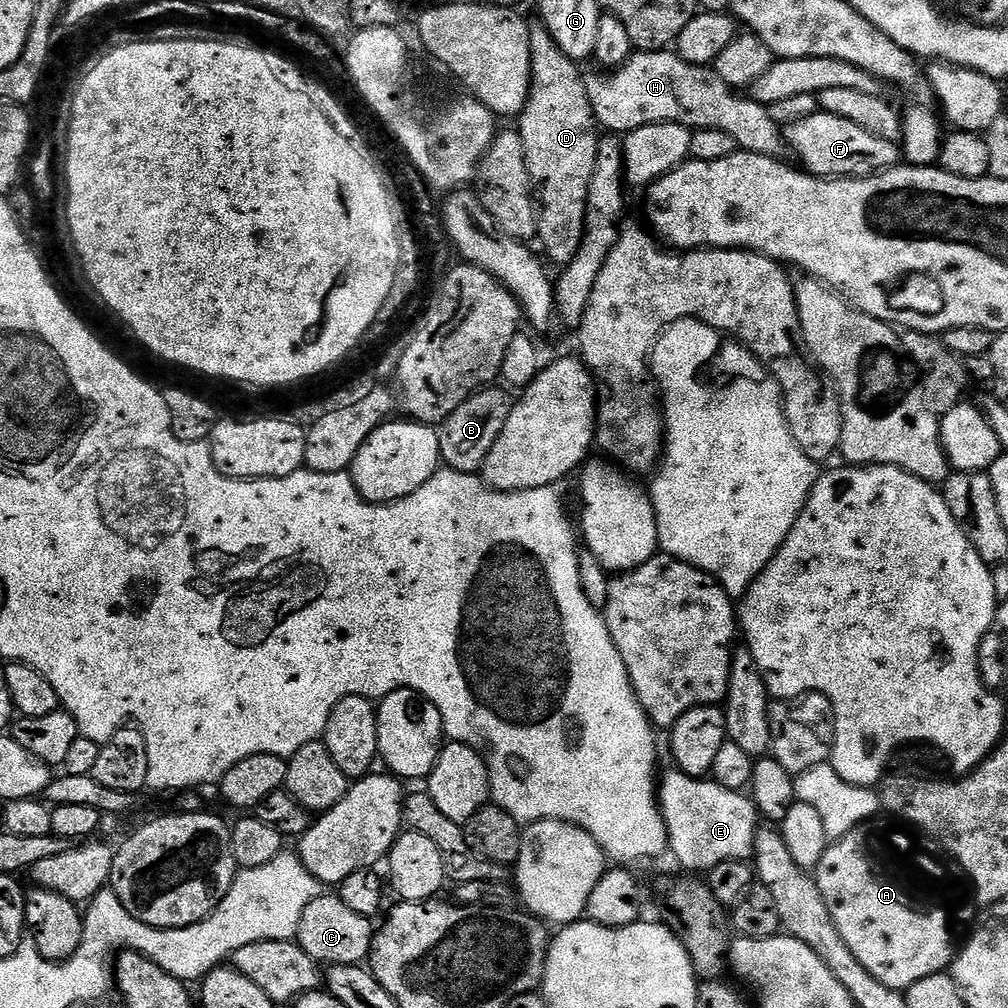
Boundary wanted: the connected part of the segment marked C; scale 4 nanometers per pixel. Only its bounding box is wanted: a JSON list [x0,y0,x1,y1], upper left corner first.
[294,894,374,966]

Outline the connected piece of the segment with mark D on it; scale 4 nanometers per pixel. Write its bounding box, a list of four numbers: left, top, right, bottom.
[518,23,601,266]

